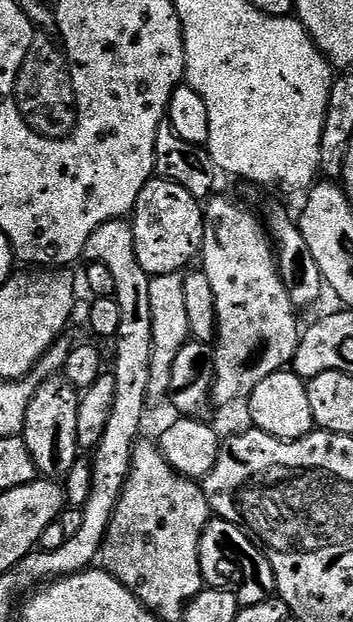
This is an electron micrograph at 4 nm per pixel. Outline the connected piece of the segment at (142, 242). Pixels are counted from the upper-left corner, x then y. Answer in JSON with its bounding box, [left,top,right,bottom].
[130,176,204,276]

